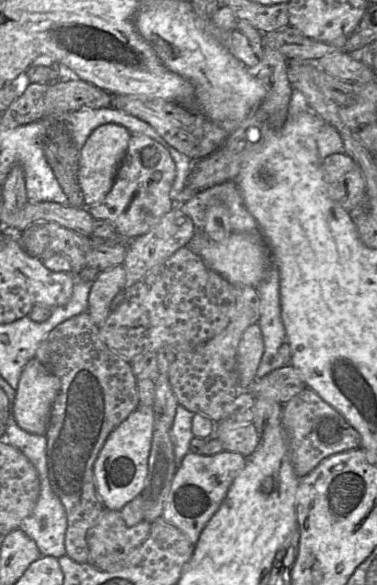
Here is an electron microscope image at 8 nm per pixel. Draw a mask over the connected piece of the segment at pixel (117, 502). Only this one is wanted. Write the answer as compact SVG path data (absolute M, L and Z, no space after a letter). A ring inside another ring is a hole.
M140 405L105 441L94 464L95 484L105 508L120 511L143 491L148 476L154 424L153 407Z

